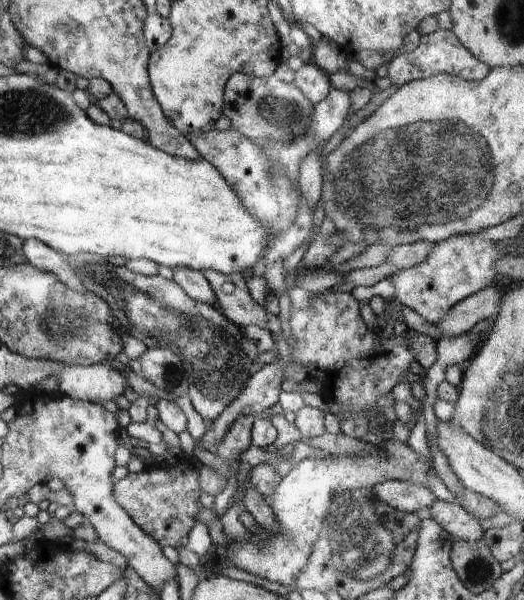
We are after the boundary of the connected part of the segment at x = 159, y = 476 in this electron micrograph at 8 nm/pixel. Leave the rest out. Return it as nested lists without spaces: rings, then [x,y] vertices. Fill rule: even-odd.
[[[193,455],[184,456],[167,469],[149,466],[138,473],[129,472],[123,479],[113,483],[113,497],[121,509],[162,548],[167,545],[186,547],[189,532],[197,523],[197,513],[203,506],[200,503],[200,468],[195,460]]]

